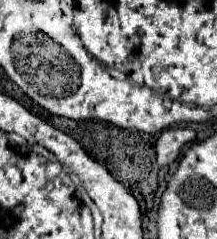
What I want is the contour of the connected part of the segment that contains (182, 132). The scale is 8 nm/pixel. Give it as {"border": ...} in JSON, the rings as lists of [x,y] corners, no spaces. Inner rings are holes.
{"border":[[[172,127],[164,129],[156,141],[156,153],[158,153],[158,165],[170,165],[180,155],[180,149],[196,139],[196,131],[188,127]]]}

